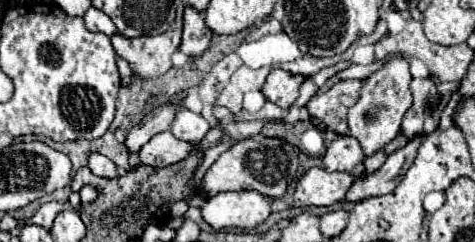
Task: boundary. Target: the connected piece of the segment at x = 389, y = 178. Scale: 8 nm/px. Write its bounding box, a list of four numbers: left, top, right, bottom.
[344,137,422,203]

